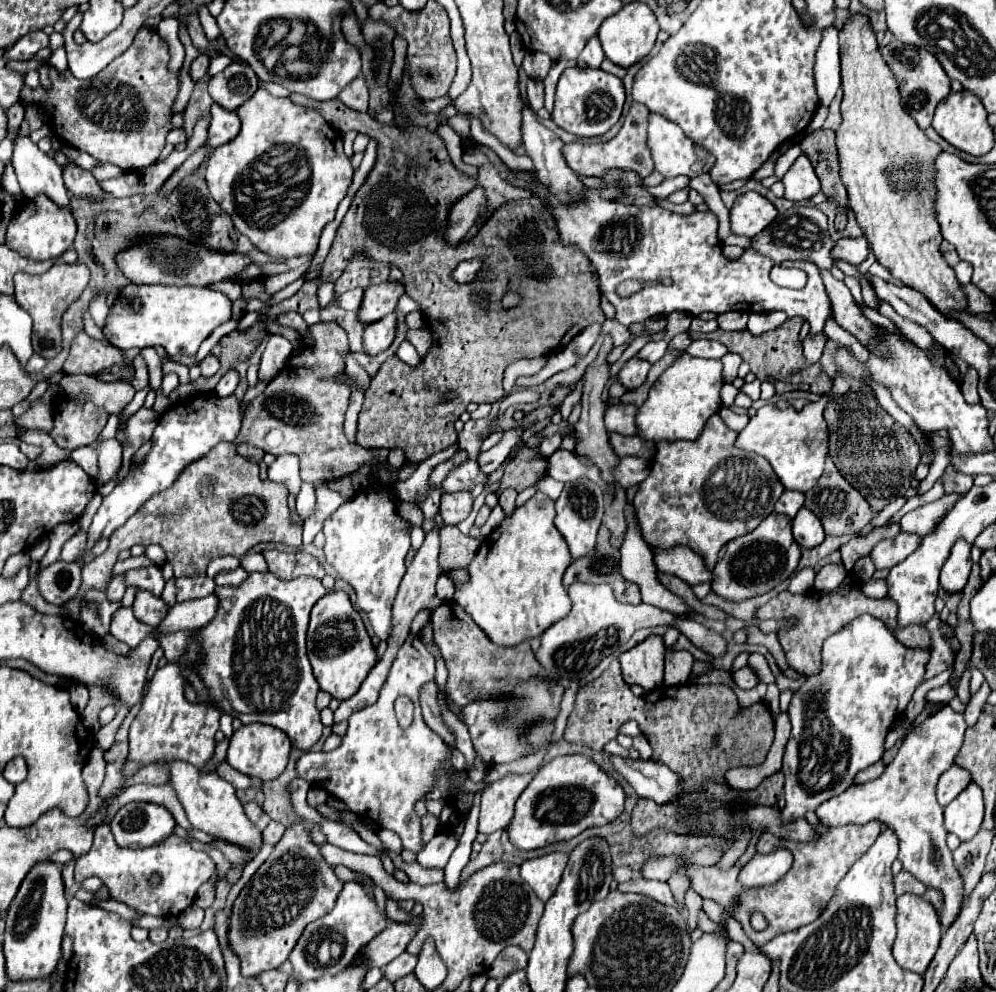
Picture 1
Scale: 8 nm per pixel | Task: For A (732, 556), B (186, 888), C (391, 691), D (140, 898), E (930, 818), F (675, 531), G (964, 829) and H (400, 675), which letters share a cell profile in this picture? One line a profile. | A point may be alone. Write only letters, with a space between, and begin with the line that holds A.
A
B D
C H
E
F
G

